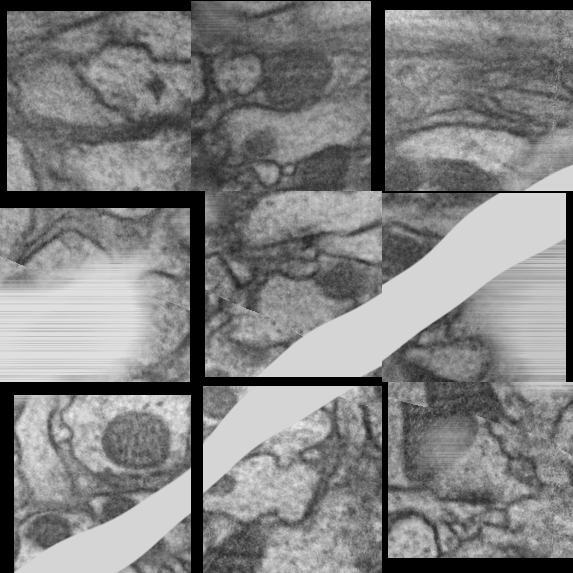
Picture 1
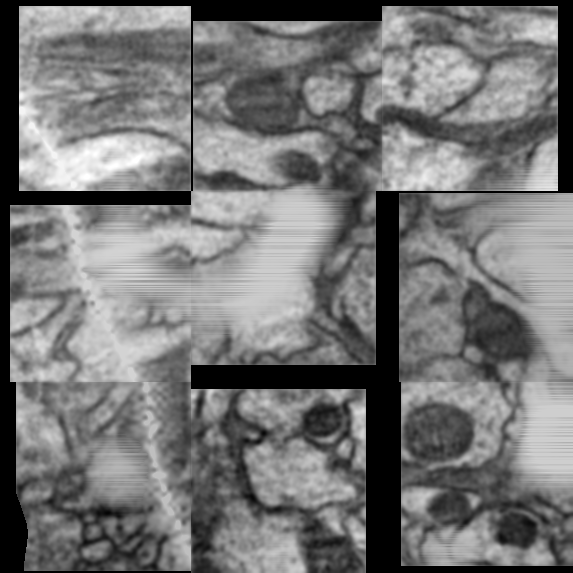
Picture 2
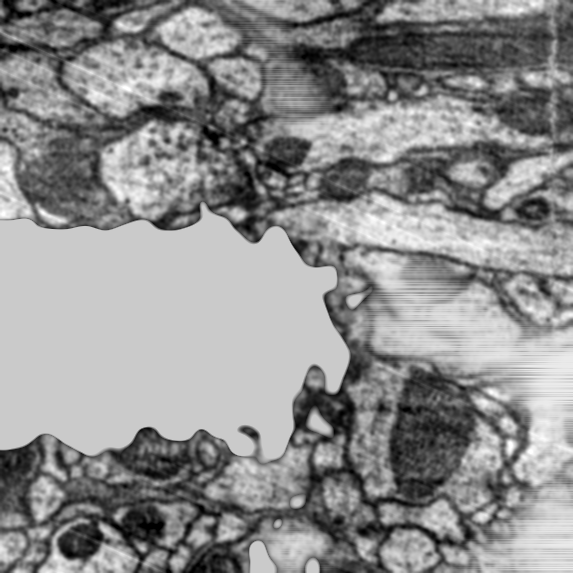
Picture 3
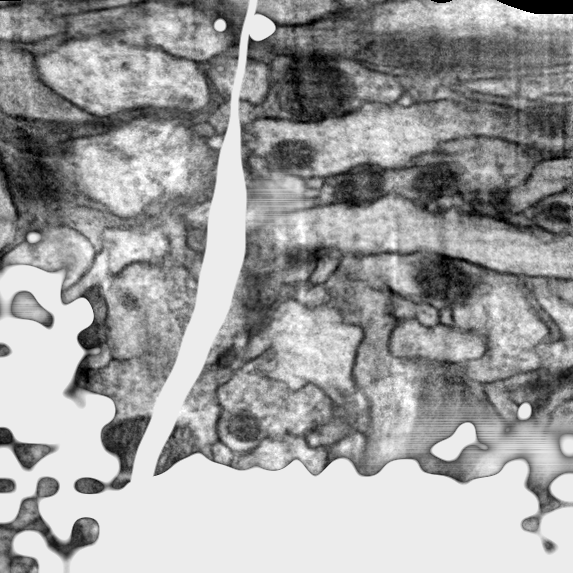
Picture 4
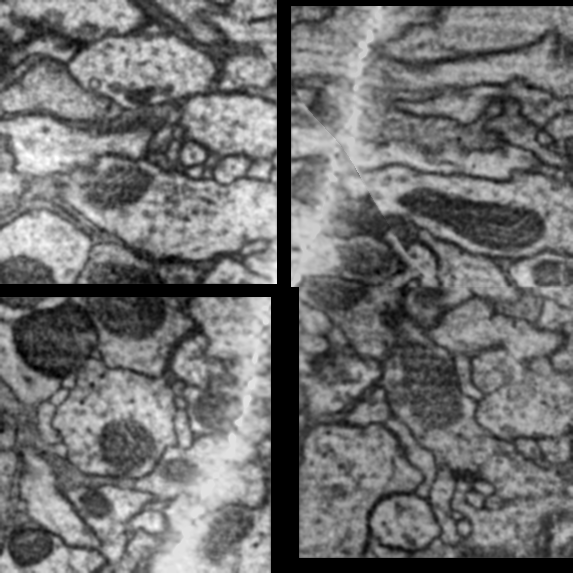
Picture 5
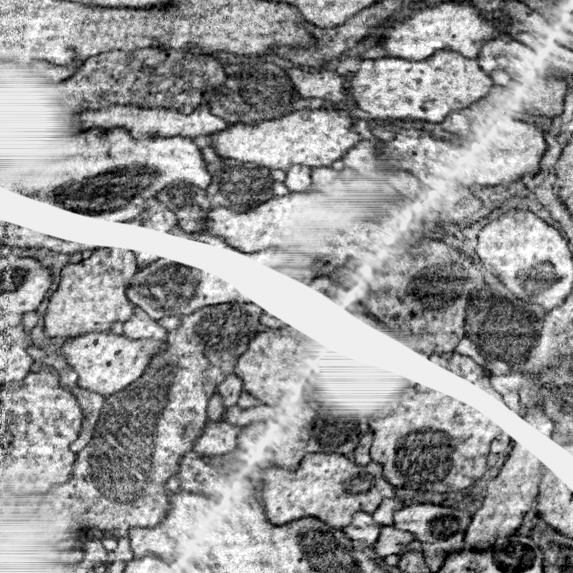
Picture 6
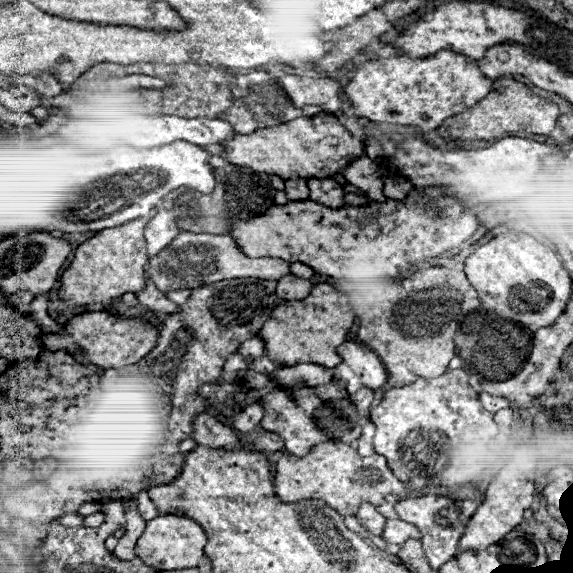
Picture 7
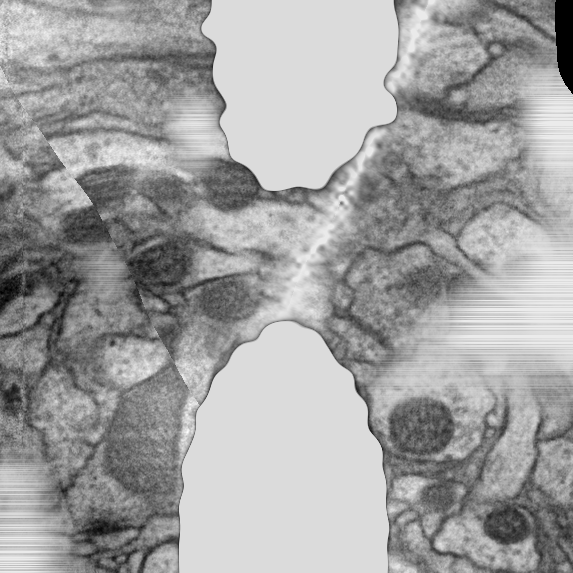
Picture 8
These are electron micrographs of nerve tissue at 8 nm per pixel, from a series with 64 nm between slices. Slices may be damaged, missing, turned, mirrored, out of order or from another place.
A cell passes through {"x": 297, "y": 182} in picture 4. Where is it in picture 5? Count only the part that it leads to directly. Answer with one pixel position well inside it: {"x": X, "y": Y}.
{"x": 260, "y": 169}

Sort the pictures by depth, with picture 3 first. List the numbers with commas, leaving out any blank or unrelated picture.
3, 4, 2, 1, 8, 6, 7, 5

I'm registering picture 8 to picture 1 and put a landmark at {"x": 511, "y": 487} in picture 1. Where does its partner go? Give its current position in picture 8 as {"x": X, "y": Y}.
{"x": 65, "y": 519}

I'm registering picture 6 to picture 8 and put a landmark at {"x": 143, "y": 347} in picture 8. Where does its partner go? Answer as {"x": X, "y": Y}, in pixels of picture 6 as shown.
{"x": 126, "y": 349}

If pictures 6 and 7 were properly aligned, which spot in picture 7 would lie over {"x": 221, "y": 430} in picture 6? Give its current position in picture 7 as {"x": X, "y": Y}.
{"x": 239, "y": 394}

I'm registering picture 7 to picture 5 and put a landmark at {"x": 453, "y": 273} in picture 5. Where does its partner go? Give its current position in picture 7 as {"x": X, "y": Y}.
{"x": 129, "y": 249}

